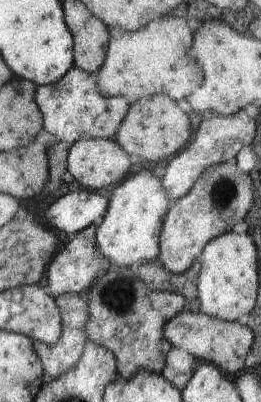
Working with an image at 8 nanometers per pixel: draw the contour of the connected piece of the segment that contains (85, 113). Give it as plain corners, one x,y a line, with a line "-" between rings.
73,66
57,83
39,85
35,101
42,115
42,126
57,142
71,146
84,139
116,139
117,130
126,118
130,105
120,95
103,97
97,89
95,74

